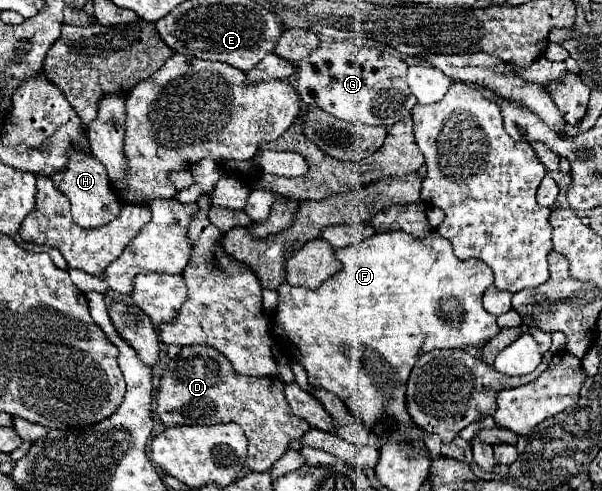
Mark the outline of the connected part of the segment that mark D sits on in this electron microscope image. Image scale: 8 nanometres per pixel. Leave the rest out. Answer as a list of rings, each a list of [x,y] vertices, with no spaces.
[[[190,345],[180,351],[180,355],[166,367],[160,377],[158,393],[156,393],[156,415],[166,427],[174,425],[218,425],[234,421],[238,423],[248,439],[248,467],[252,471],[266,471],[270,469],[290,447],[294,439],[300,439],[304,433],[310,431],[310,425],[304,419],[292,415],[288,401],[284,399],[284,385],[280,379],[274,377],[248,377],[232,371],[228,359],[208,345]]]

